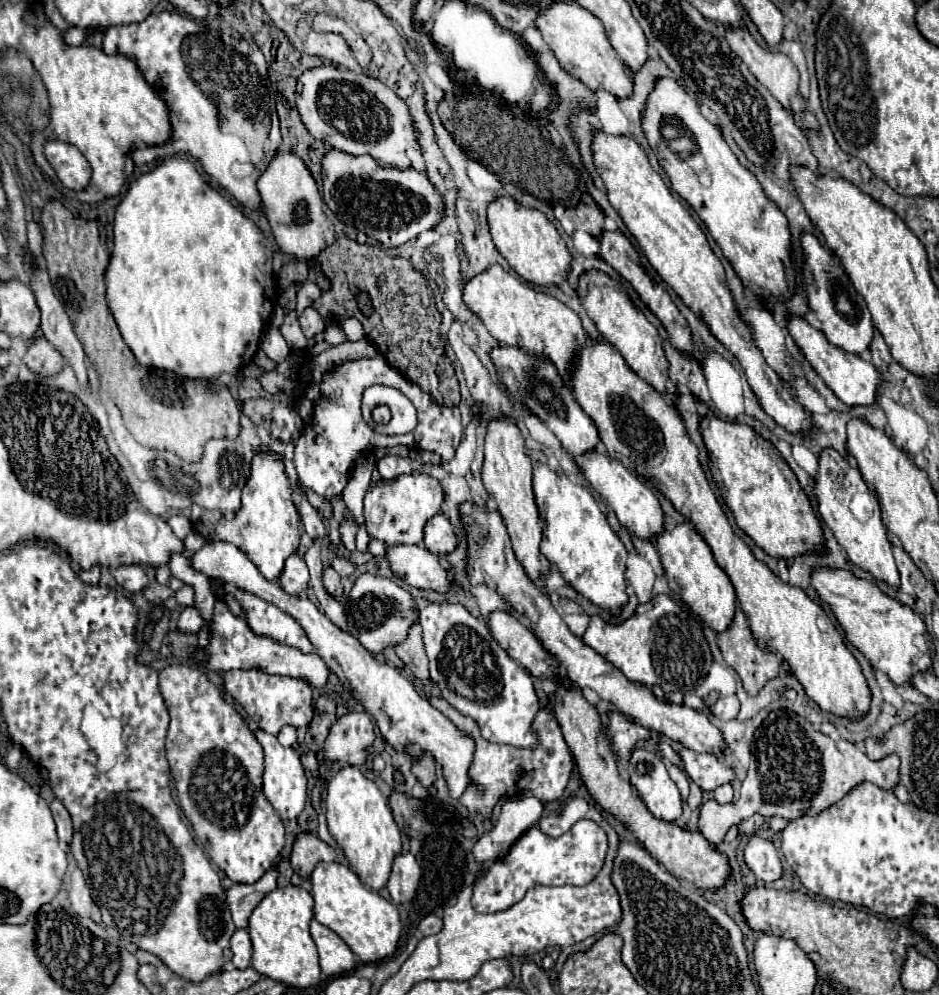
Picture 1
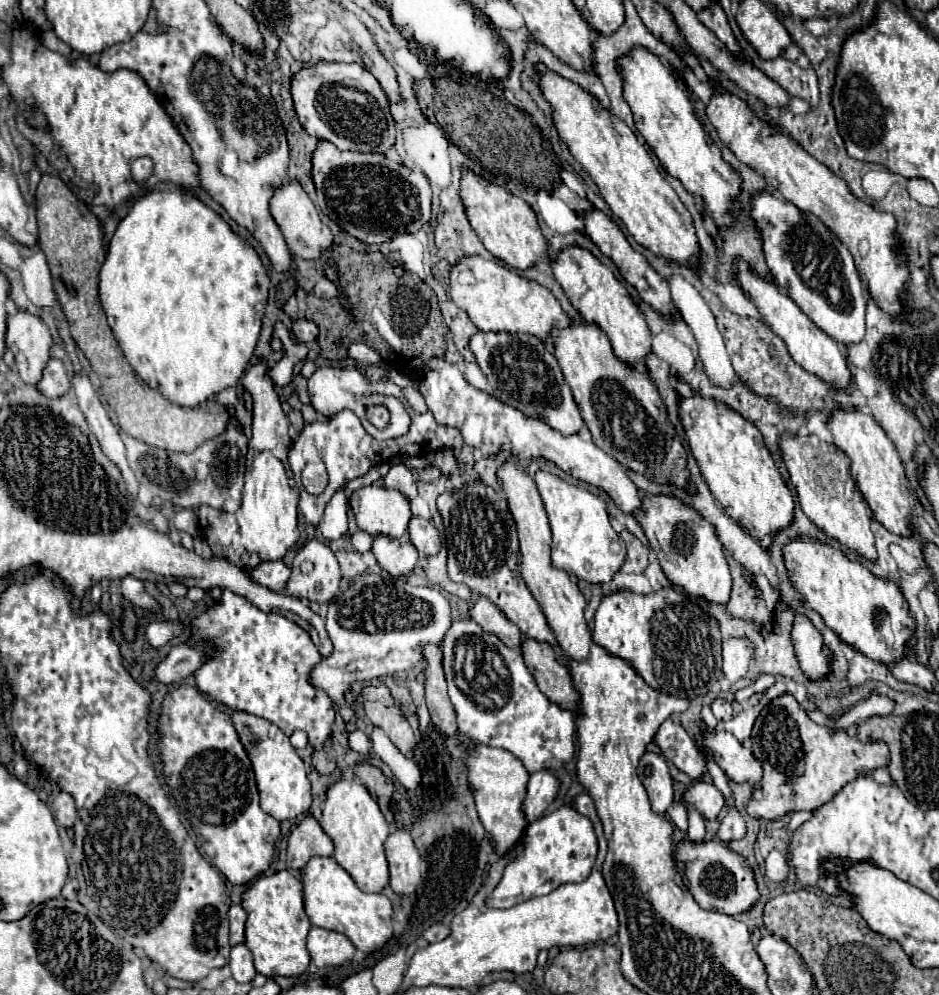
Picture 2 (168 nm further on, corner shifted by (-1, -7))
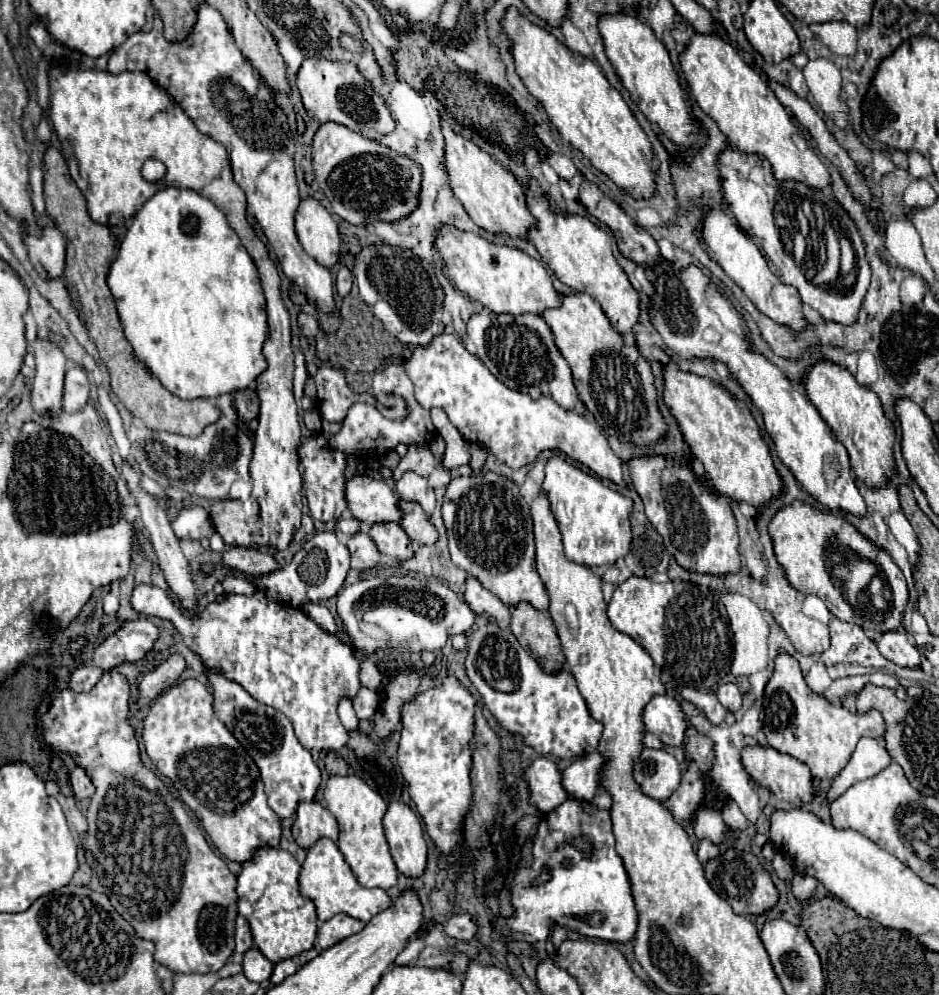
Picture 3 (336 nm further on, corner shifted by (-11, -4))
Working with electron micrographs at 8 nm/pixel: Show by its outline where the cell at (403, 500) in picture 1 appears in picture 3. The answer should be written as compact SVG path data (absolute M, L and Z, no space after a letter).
M354 475L346 481L344 493L350 513L362 523L398 523L402 517L402 511L398 509L398 497L382 479Z

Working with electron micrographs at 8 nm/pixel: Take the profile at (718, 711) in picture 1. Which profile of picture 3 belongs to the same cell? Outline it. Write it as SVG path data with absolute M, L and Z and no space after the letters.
M724 683L724 685L720 685L718 691L716 691L716 695L718 695L718 701L720 701L724 707L728 707L732 713L738 711L740 705L742 705L742 695L740 695L740 691L738 691L738 687L736 687L734 683Z

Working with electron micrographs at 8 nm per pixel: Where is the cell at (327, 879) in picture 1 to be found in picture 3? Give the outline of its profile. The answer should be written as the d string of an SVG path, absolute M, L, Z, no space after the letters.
M318 839L318 843L314 843L306 851L306 859L302 863L298 885L300 885L300 893L314 901L316 915L320 921L328 921L330 917L338 913L346 913L350 917L356 917L368 923L376 913L388 909L392 903L384 889L366 889L356 881L352 869L344 861L342 853L338 851L332 839Z

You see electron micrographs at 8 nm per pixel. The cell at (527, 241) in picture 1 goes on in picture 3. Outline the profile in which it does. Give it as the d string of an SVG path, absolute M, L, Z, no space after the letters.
M442 117L442 135L444 135L444 167L448 173L448 183L456 195L456 199L462 203L470 219L490 231L490 233L510 233L516 237L526 237L528 227L534 225L534 219L526 207L526 199L522 193L522 185L518 179L506 171L500 163L496 163L486 151L482 151L472 139L466 139L452 131L448 121Z

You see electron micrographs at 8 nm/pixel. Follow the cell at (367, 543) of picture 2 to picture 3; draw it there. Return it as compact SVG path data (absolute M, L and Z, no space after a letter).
M338 519L336 521L336 531L342 531L344 535L354 535L356 531L360 531L360 521L358 519Z

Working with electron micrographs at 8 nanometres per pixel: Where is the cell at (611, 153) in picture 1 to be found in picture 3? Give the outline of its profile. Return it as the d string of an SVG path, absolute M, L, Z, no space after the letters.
M516 7L506 9L500 27L512 43L510 51L518 77L528 93L542 103L558 133L632 197L650 197L654 193L650 141L622 95L606 81L600 67L592 59L570 51L550 31L530 23Z

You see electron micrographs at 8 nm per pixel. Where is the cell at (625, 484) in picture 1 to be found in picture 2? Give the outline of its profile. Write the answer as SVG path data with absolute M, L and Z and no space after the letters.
M432 358L428 364L428 372L420 380L416 380L416 386L422 392L434 418L440 424L458 428L464 436L464 442L472 448L480 448L484 456L498 454L500 450L506 450L512 456L518 456L520 460L534 460L542 456L554 462L566 474L584 480L596 488L602 488L624 514L634 514L636 510L640 510L642 506L640 490L628 478L626 468L618 464L610 454L600 450L594 442L582 440L578 434L562 436L542 420L528 418L520 410L472 388L464 380L462 372L444 358Z

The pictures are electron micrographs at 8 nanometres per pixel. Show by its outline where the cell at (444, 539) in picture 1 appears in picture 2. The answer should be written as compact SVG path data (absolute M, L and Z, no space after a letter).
M414 516L410 520L408 530L410 530L410 540L422 558L434 556L440 552L440 536L438 536L438 530L434 528L432 520Z

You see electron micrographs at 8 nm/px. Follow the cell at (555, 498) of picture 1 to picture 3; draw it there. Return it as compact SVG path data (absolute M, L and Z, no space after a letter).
M554 455L546 461L546 479L542 483L542 491L546 493L550 501L550 509L558 521L558 529L562 533L564 551L570 561L582 563L586 567L596 567L604 563L616 563L618 557L624 557L630 551L630 513L634 509L634 501L618 491L612 491L610 487L602 485L600 479L588 475L586 471L574 467L572 463L564 461L560 455Z

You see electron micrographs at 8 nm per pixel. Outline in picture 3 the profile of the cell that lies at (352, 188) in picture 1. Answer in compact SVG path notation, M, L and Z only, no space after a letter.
M322 123L312 143L312 163L318 185L328 197L336 215L354 225L372 221L398 221L418 207L420 167L396 151L342 127Z

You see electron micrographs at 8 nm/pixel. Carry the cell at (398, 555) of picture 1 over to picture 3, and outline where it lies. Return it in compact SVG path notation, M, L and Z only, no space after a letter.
M374 523L368 535L372 537L372 541L376 543L382 555L390 555L398 561L410 559L414 555L412 541L408 539L408 535L402 531L398 523Z

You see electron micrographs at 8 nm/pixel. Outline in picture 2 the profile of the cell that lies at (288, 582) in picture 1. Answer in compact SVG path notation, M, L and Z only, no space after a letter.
M282 560L278 562L264 562L260 564L256 570L246 570L252 580L256 580L258 584L274 590L274 592L284 592L286 582L290 580L290 566L284 564Z

